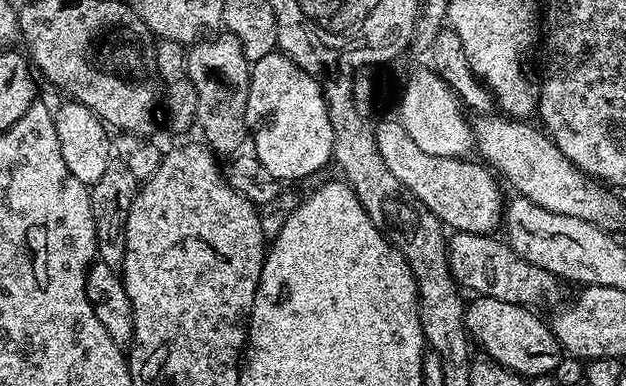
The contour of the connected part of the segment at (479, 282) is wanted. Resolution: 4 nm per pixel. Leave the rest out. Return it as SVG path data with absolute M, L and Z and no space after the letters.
M453 232L447 238L448 266L457 285L463 287L465 290L473 289L473 294L481 297L502 299L506 303L514 303L515 305L541 307L540 305L548 305L551 301L557 300L556 302L559 302L561 300L561 298L559 299L560 288L562 288L560 278L555 277L550 271L546 271L542 267L538 267L534 263L522 259L503 240L497 239L495 241L496 239L495 236L485 235L483 233L458 232Z

